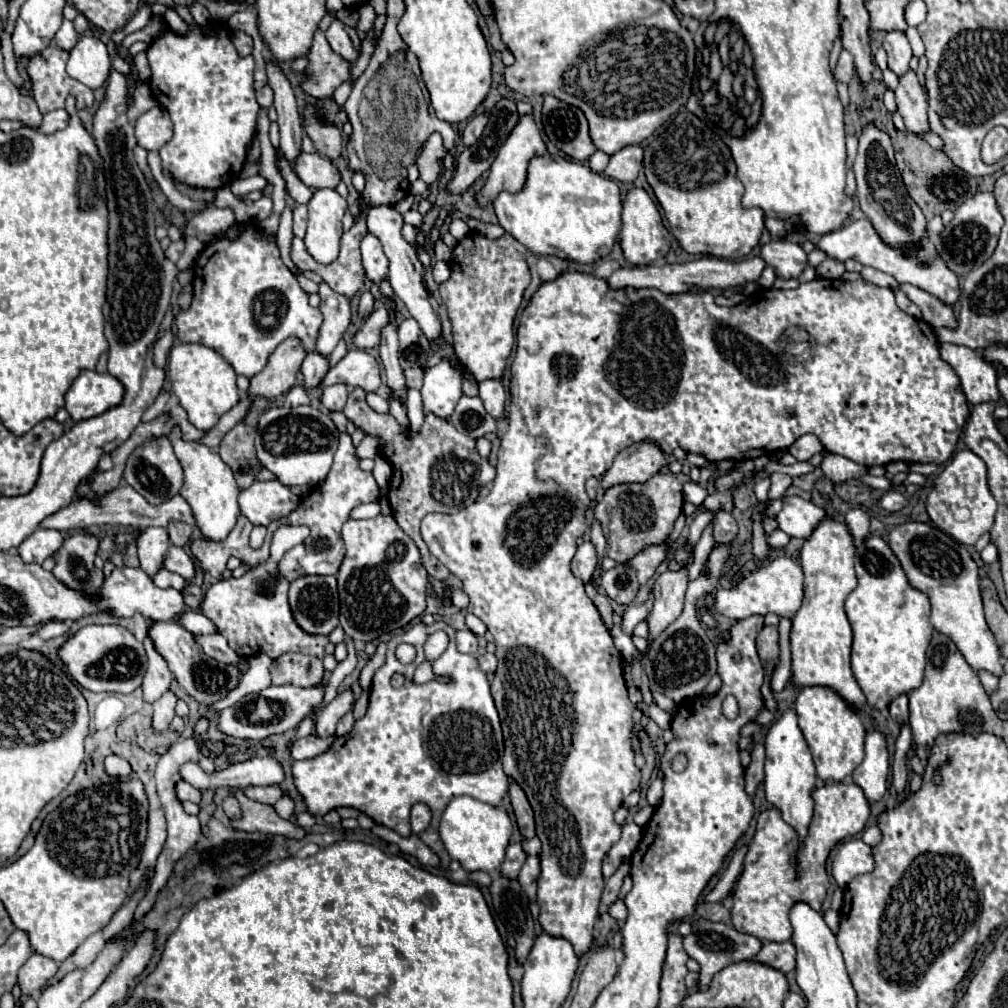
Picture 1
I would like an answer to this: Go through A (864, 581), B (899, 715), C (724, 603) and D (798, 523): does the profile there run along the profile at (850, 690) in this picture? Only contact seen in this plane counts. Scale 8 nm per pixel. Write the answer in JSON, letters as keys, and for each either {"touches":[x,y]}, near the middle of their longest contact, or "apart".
{"A":{"touches":[851,627]},"B":"apart","C":{"touches":[802,587]},"D":{"touches":[816,525]}}

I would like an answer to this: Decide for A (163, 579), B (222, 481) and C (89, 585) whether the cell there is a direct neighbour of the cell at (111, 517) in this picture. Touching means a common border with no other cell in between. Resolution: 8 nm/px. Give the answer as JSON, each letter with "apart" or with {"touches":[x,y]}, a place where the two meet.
{"A":"apart","B":{"touches":[191,509]},"C":{"touches":[76,530]}}

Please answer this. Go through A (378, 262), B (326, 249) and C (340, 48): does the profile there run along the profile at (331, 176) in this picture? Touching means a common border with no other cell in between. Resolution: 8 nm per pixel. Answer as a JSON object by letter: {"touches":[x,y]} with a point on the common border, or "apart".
{"A":"apart","B":{"touches":[324,187]},"C":"apart"}

